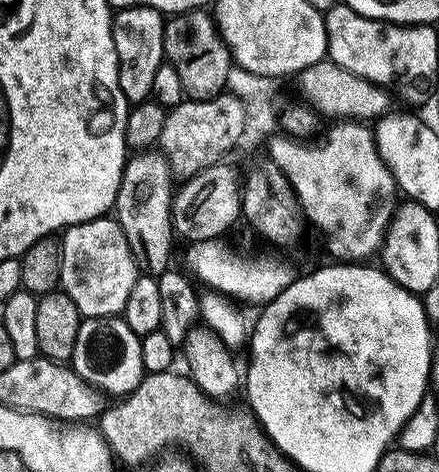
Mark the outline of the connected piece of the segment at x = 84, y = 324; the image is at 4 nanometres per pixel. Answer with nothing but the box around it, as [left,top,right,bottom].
[70,317,146,397]

